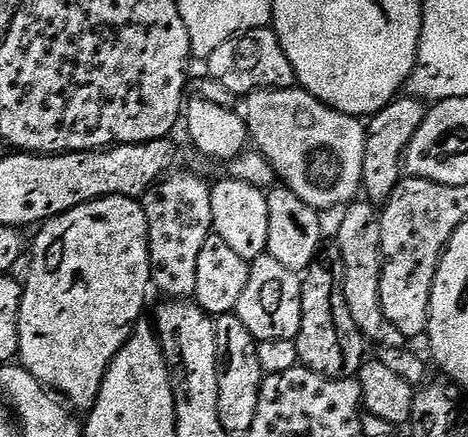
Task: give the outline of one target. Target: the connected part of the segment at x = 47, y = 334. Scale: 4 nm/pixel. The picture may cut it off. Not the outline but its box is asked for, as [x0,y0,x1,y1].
[17,197,151,411]

